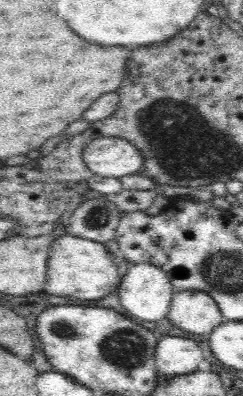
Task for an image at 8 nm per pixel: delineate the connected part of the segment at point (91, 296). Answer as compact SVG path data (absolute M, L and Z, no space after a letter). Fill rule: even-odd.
M63 235L48 249L46 292L52 296L70 296L78 300L100 300L108 296L121 283L118 266L112 261L104 243Z

